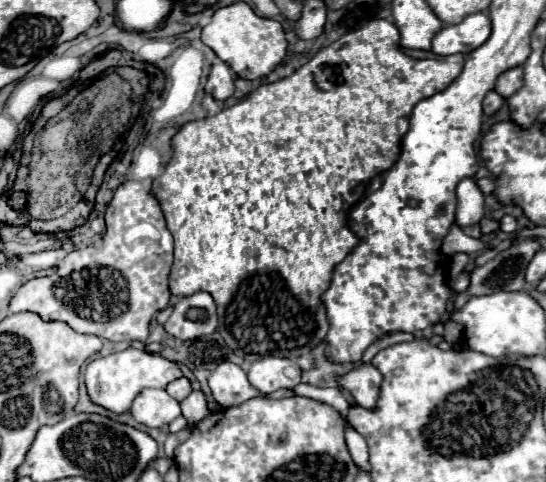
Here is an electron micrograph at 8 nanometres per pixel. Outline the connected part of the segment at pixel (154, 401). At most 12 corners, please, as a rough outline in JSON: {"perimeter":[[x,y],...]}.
{"perimeter":[[148,388],[130,412],[148,428],[180,416],[180,404],[166,390]]}

